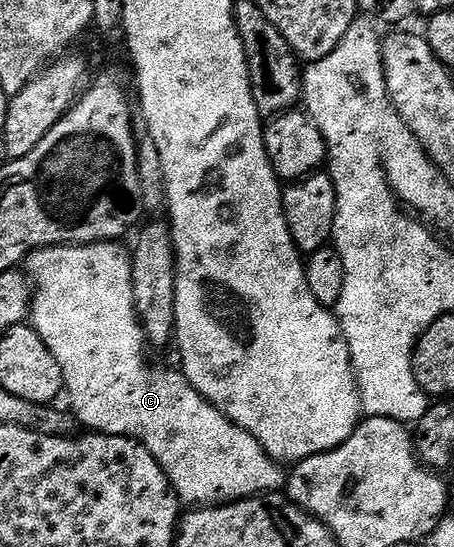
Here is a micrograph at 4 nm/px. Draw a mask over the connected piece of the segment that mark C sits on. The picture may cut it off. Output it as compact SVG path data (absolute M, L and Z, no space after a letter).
M95 241L92 245L51 245L49 249L36 249L28 254L26 258L27 276L30 278L30 284L34 290L32 294L32 303L30 306L30 324L34 331L41 336L43 343L50 349L50 354L58 359L58 364L62 369L64 376L64 388L66 398L70 404L70 410L76 417L79 424L85 430L94 433L105 433L111 437L131 437L146 447L150 455L162 467L162 471L168 477L172 484L173 491L180 498L181 502L188 507L215 507L218 505L227 505L229 501L244 501L248 497L258 497L265 493L274 493L283 490L286 485L286 469L270 455L242 427L238 427L222 411L218 411L206 400L206 398L195 389L194 386L186 380L183 372L167 373L164 369L151 369L148 366L148 353L146 348L146 338L144 335L144 326L140 324L140 317L136 313L136 304L134 303L134 283L132 282L132 255L126 248L123 249L120 241Z

